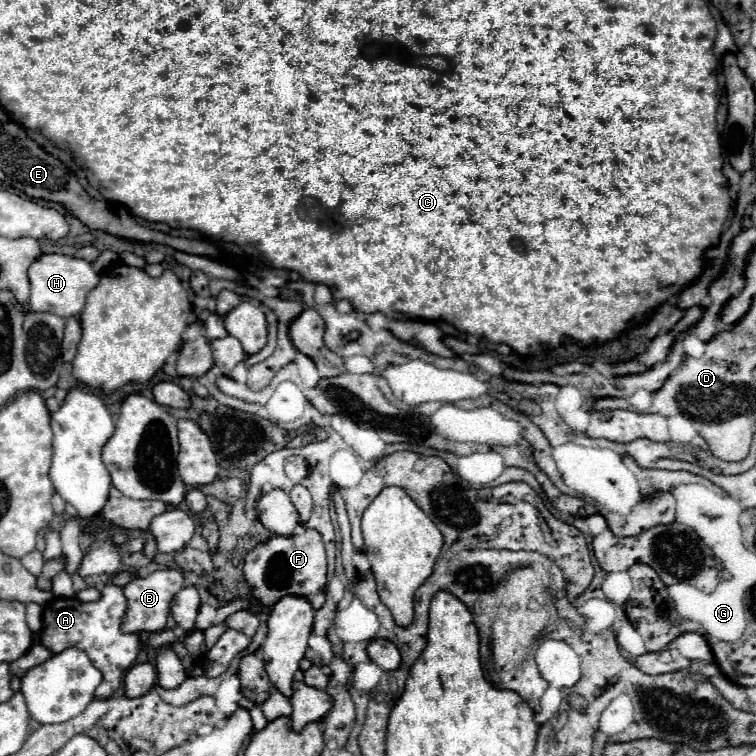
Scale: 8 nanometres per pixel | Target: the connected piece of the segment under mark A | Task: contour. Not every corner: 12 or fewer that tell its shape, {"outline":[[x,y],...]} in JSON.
{"outline":[[106,584],[96,602],[56,598],[40,642],[76,646],[100,668],[96,700],[110,698],[140,652],[122,632],[128,600]]}

